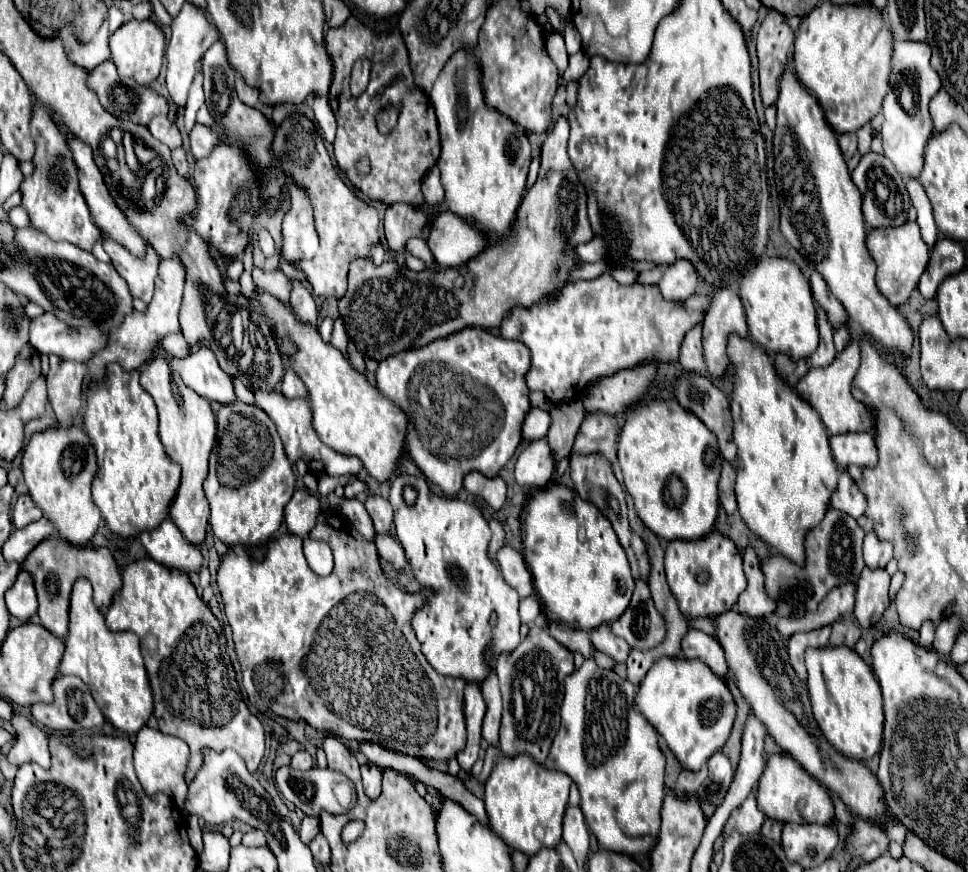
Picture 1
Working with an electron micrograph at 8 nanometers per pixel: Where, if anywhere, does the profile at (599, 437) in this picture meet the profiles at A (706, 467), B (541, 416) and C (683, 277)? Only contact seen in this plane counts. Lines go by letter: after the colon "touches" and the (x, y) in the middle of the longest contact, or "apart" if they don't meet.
A: touches (617, 439)
B: apart
C: apart

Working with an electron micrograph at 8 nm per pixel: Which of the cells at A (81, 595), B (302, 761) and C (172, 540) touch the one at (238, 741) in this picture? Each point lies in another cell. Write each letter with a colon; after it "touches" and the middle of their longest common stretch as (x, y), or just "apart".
A: touches (141, 656)
B: apart
C: touches (167, 565)

